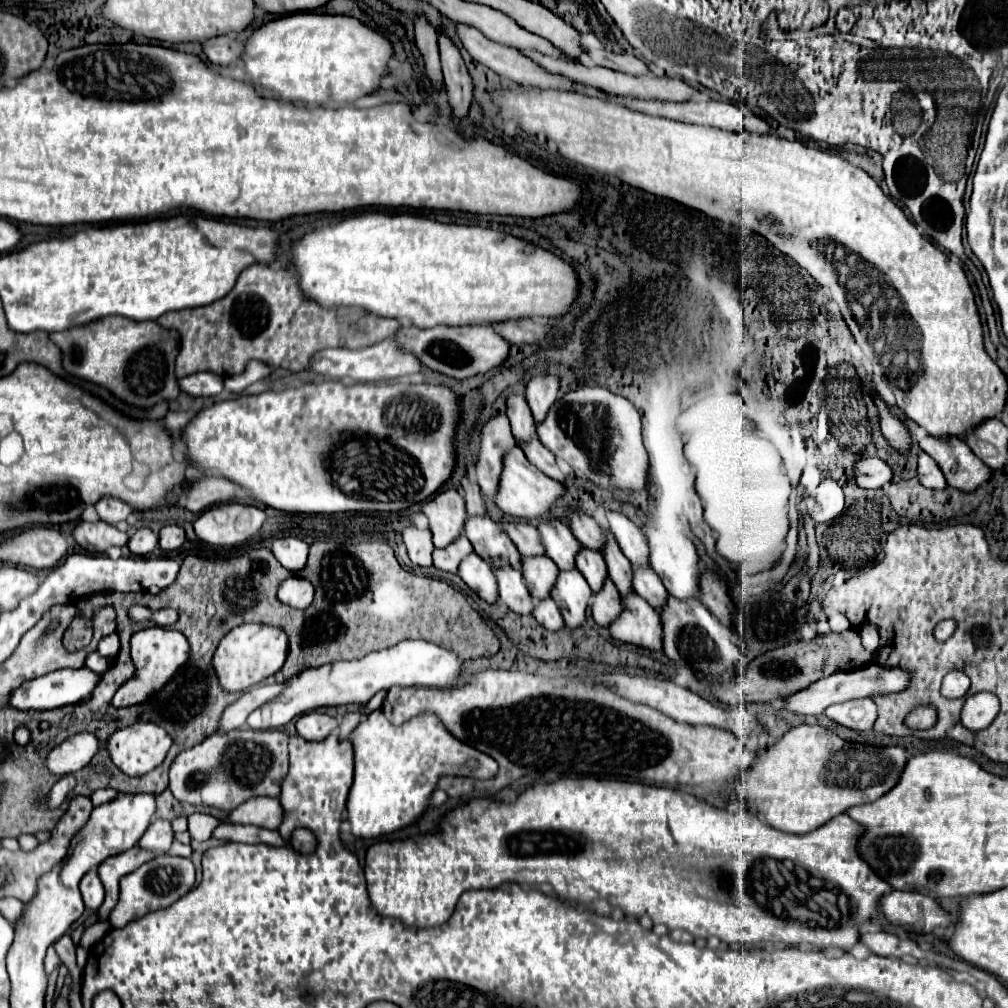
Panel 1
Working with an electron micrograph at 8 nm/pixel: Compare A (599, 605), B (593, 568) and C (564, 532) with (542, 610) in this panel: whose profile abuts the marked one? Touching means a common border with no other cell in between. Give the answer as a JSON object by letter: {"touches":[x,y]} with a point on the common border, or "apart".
{"A":"apart","B":"apart","C":"apart"}

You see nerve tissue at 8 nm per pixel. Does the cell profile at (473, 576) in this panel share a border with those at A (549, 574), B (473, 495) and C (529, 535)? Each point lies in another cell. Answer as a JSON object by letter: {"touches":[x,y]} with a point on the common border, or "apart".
{"A":"apart","B":"apart","C":"apart"}

